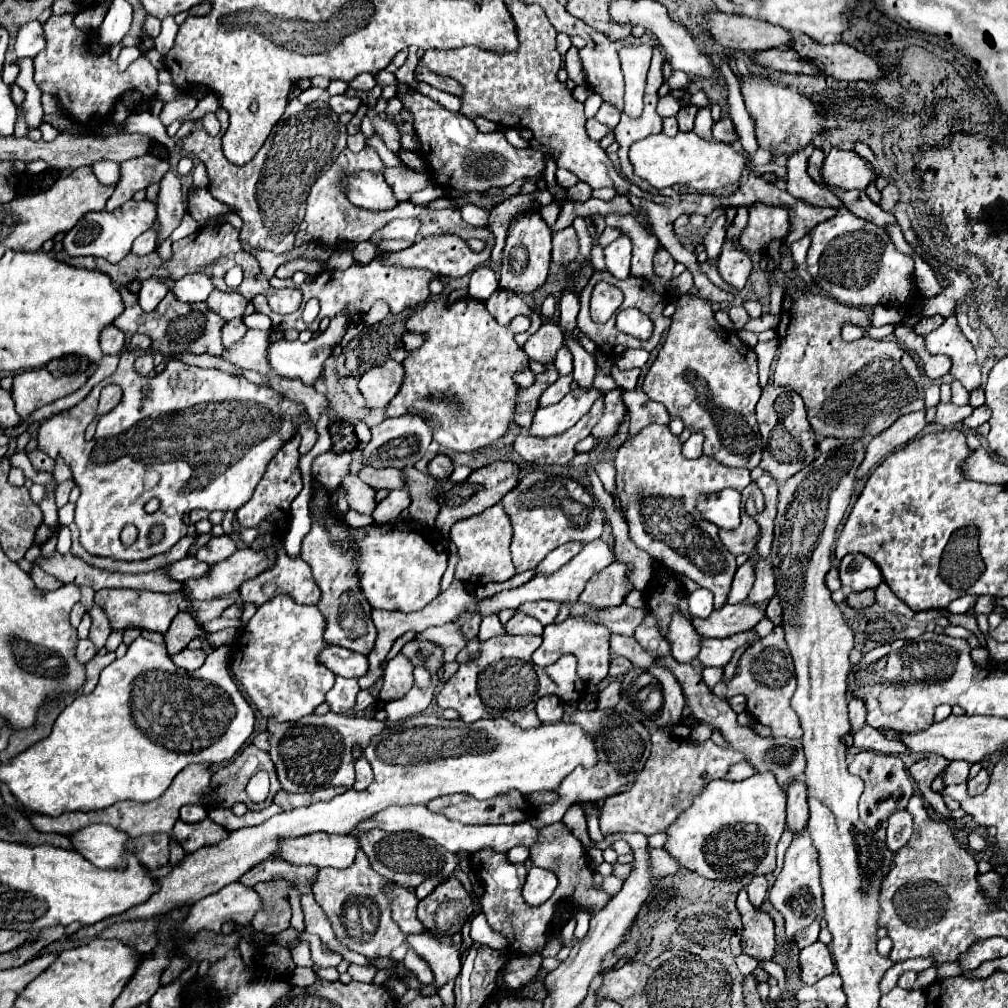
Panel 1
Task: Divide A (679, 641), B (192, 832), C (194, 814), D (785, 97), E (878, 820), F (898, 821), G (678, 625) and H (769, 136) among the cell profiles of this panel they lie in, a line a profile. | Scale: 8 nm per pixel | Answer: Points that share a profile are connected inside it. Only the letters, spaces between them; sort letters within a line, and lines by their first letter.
A G
B
C
D H
E
F

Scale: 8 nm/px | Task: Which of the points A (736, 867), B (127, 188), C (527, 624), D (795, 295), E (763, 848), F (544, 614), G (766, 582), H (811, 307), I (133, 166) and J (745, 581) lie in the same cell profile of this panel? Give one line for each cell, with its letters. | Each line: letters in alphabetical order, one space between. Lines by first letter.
A E
B I
C
D H
F
G
J

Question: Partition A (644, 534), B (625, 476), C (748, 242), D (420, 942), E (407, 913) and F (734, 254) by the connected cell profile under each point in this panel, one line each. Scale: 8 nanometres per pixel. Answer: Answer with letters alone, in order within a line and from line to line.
A B
C
D
E
F

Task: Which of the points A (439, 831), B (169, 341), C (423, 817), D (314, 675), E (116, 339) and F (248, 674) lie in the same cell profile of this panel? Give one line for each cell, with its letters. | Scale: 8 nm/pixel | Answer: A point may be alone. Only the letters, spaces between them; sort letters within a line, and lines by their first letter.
A C
B
D F
E

